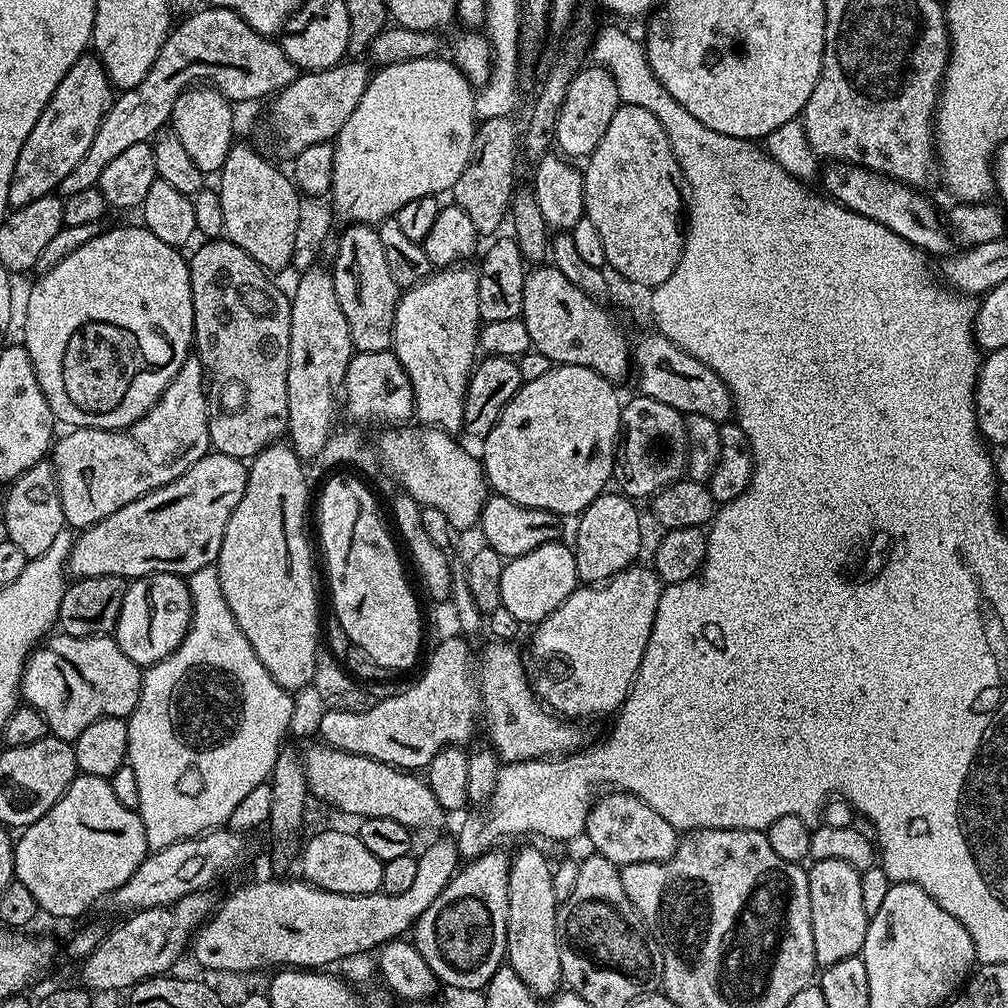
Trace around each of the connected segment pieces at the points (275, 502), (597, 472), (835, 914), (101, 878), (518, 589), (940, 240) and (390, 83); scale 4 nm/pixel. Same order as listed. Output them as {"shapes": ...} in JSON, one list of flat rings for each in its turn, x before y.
{"shapes":[[[284,442,252,457,245,493,226,523,221,552,214,563,230,614,246,634,246,642,254,646,254,654,270,670,274,682,293,694,311,685,316,655,322,647,312,548,304,529,304,515,310,512,308,480,300,464,301,457]],[[557,364,550,370,546,370,546,374,541,374,539,378,525,380,521,384,518,394,514,394,514,398,510,398,510,402,506,402,498,422,494,422,494,426,482,440,482,444,484,444,484,456,482,455,484,478,488,481,489,489,497,496,510,498,510,502,514,502,518,506,553,512,557,518,572,515,575,517,584,512,586,506,590,506,590,502,594,502,594,498,601,496,609,487,614,476,616,446,620,434,620,409,622,407,622,399,620,400,619,394,616,393,616,388,617,385,613,381,599,376,594,370,590,370,586,366,570,366,569,364]],[[818,860,807,869,810,882,810,922,814,930,814,958,821,969,834,966,834,962,842,962,842,958,861,955,866,942,866,930,869,917,866,914,865,904,862,902,861,873,854,866,842,860]],[[78,774,58,803,46,810,38,822,19,833,12,850,16,867,14,876,22,882,22,886,30,889,30,894,34,894,34,902,38,902,41,913,49,912,60,920,72,920,90,911,104,895,105,899,123,886,149,852,139,811,122,806,105,777]],[[553,542,538,546,538,550,530,550,530,554,513,556,502,570,502,602,500,607,510,610,521,625,535,626,545,620,570,594,578,587,576,575,576,553,561,542]],[[832,162,824,172,824,188,831,199,837,204,862,214,862,218,870,218,906,238,915,248,920,248,929,257,944,258,953,251,954,237,939,212,930,201,924,197,923,191,908,187,907,184,891,180,879,172,872,172,857,164,841,164]],[[433,54,391,64,369,79,354,114,346,118,346,126,332,144,334,150,334,178,330,203,333,213,349,225,379,225,380,221,395,217,406,202,427,196,439,197,458,182,462,170,472,161,472,147,476,141,478,121,474,102,477,93,464,71,451,59]]]}

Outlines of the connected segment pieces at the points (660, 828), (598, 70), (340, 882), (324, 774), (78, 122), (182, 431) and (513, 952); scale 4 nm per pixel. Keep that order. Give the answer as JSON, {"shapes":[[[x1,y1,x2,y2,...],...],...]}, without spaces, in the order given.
{"shapes":[[[619,790,609,793,609,796,604,796,601,800,599,797,588,811,584,836,592,843,591,851,617,866,669,860,678,843,678,829,670,826,670,822,666,822,666,818,662,818,658,810,650,810,646,802,632,793]],[[599,66,591,67,584,69,581,67,575,73,569,89,566,90,566,98,562,102,558,114,554,144,568,158,591,156,592,151,598,146,602,134,606,134,606,126,610,126,610,118,614,118,614,114,622,103,618,94,618,86,608,73,608,69]],[[320,832,307,837,299,857,298,865,303,879,316,888,330,890,334,894,370,894,381,891,384,861,374,858,366,846,362,846,359,835,352,832]],[[316,742,313,748,302,752,302,759,309,793,348,816,394,818,394,822,402,822,402,826,413,830,440,828,444,824,444,808,434,798,427,779,415,771,380,764,374,758,355,756,323,742]],[[85,54,66,70,66,78,58,82,50,102,46,102,46,110,34,122,34,130,30,130,30,138,22,146,22,154,18,154,18,162,14,166,14,178,10,182,10,194,8,195,9,209,21,208,30,202,34,202,43,196,53,195,59,189,62,178,82,162,82,154,90,150,90,142,94,142,94,134,98,134,98,126,102,118,110,110,114,99,114,89,102,62,95,54]],[[188,355,159,402,129,428,72,428,65,432,51,449,50,463,56,467,65,525,73,530,88,529,147,492,174,482,210,452,208,390,199,356]],[[524,848,511,857,506,918,506,964,530,986,537,998,551,998,561,991,564,975,558,946,556,909,552,881,553,865,536,848]]]}

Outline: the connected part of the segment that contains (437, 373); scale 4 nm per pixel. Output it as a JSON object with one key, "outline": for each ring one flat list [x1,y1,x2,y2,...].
{"outline":[[453,266,433,271,421,284,415,284,401,295,396,307,391,351,406,370,414,390,415,419,421,425,441,429,449,434,461,431,464,423,464,399,468,380,478,360,480,343,480,295,475,267]]}

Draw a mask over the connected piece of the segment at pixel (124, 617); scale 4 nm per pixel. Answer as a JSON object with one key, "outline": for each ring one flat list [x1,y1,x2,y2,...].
{"outline":[[152,573,129,583,114,639,126,658,147,666,165,660,184,641,191,627,192,599,187,579,174,573]]}

